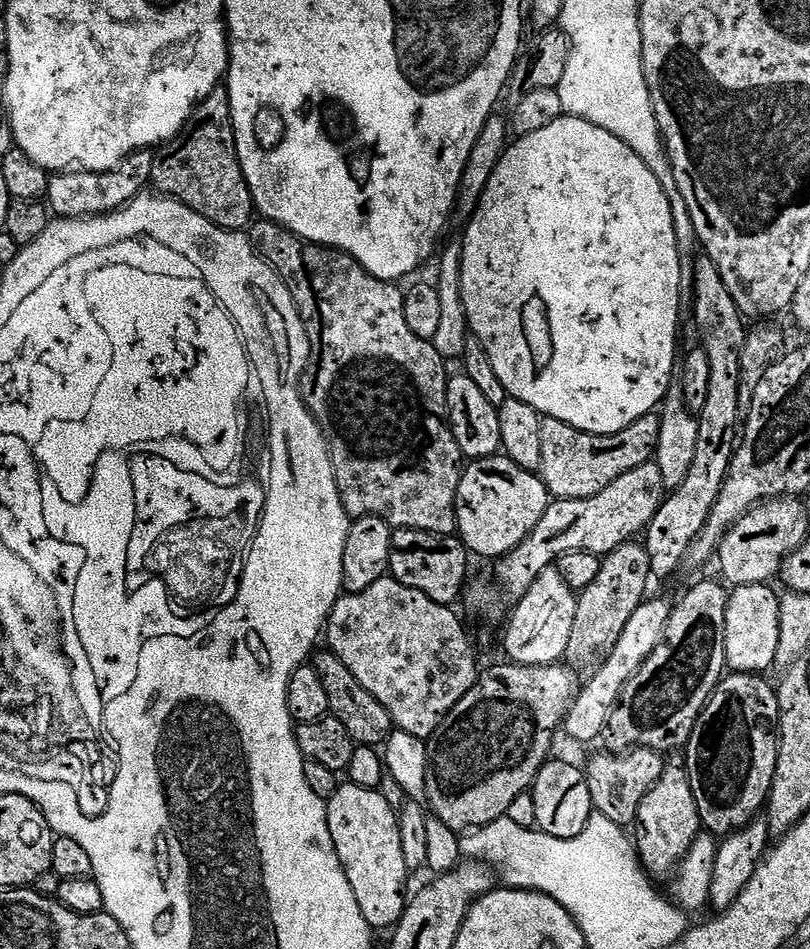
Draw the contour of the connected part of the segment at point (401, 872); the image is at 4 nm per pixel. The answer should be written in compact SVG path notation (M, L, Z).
M344 782L326 800L334 850L354 890L354 898L373 930L388 930L399 922L404 910L406 881L410 875L403 858L400 817L382 793L374 788Z

